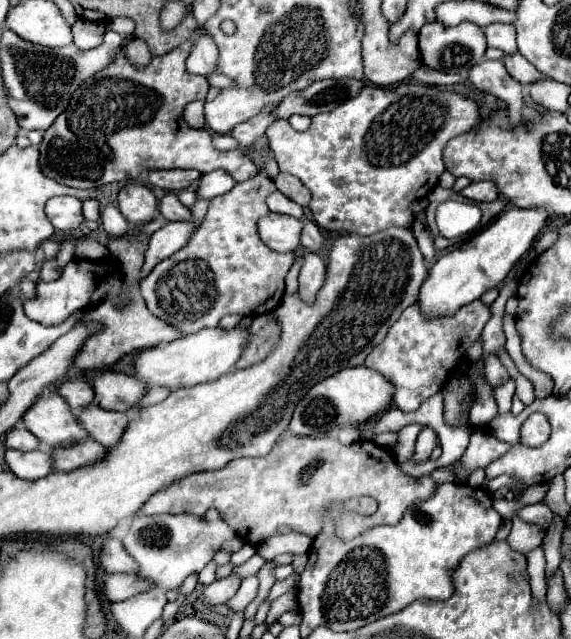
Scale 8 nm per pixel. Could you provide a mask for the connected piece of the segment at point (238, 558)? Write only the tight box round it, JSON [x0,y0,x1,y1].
[230,543,256,565]

